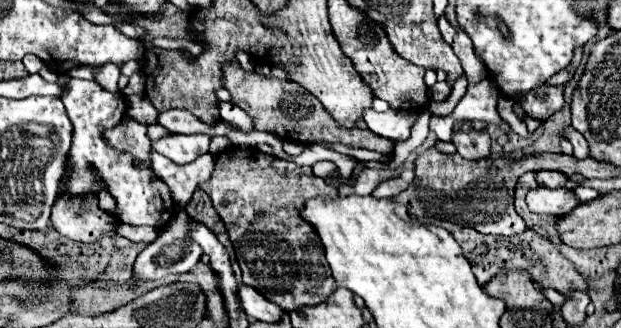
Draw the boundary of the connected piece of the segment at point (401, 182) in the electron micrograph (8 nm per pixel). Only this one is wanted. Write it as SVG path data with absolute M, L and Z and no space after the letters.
M406 168L398 178L390 178L390 180L380 182L380 184L374 188L372 196L378 198L378 200L380 200L380 198L392 198L392 196L400 194L402 190L406 190L412 180L414 180L414 170Z

